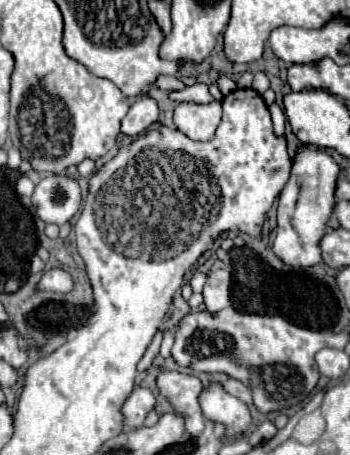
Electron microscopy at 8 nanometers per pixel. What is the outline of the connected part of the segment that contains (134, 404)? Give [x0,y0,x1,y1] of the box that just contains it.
[123,387,155,429]

